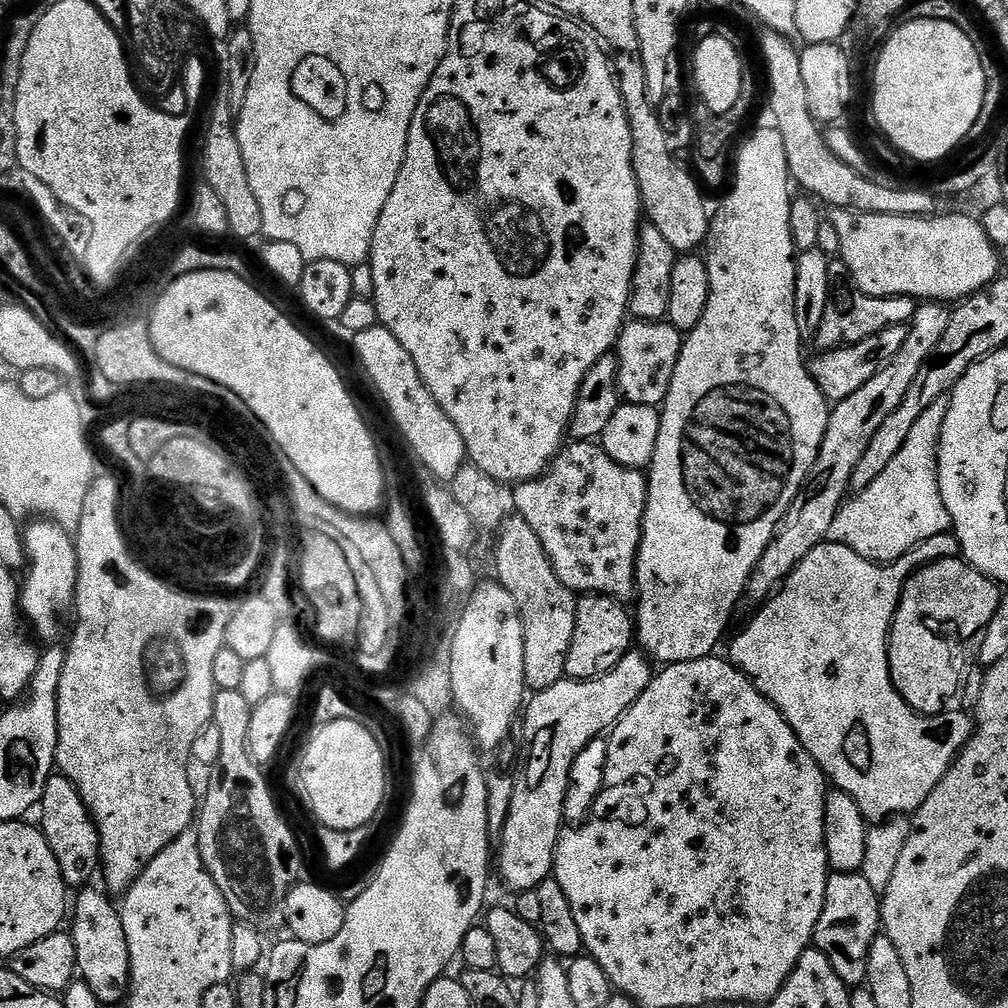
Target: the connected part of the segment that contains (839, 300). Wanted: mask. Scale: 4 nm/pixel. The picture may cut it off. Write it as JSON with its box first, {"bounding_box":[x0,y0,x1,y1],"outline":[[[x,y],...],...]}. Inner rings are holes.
{"bounding_box":[814,262,917,349],"outline":[[[843,262],[829,263],[828,273],[832,279],[832,293],[826,302],[826,314],[822,314],[822,326],[816,332],[814,344],[817,349],[847,348],[849,344],[857,344],[878,334],[878,330],[907,325],[917,310],[917,301],[909,296],[867,296],[853,286],[852,275]]]}

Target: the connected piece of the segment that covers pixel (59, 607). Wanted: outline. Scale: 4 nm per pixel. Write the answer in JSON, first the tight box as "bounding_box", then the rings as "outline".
{"bounding_box":[20,522,76,642],"outline":[[[32,522],[27,525],[26,531],[23,533],[24,550],[26,553],[26,573],[28,577],[22,580],[22,591],[20,594],[20,606],[22,609],[22,616],[30,625],[32,623],[31,631],[36,631],[35,639],[48,640],[44,642],[56,642],[60,635],[64,632],[64,624],[60,619],[64,615],[69,615],[70,609],[73,607],[76,598],[76,545],[73,537],[69,535],[65,529],[58,524],[51,522]]]}

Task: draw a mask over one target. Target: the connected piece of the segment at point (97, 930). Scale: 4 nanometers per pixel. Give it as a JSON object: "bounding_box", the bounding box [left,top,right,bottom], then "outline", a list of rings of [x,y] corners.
{"bounding_box":[70,886,132,1005],"outline":[[[89,886],[75,897],[74,911],[70,916],[70,935],[76,947],[76,967],[83,983],[94,990],[101,1005],[123,1005],[132,987],[130,950],[126,942],[126,930],[122,926],[119,907],[108,901],[107,891],[99,892],[96,886]]]}

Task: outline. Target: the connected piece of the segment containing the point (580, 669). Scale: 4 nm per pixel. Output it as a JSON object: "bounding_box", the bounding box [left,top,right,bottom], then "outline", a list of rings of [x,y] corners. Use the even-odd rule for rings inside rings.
{"bounding_box":[564,595,634,680],"outline":[[[581,595],[576,602],[576,629],[564,667],[569,680],[596,680],[604,676],[634,648],[634,616],[610,596]]]}

